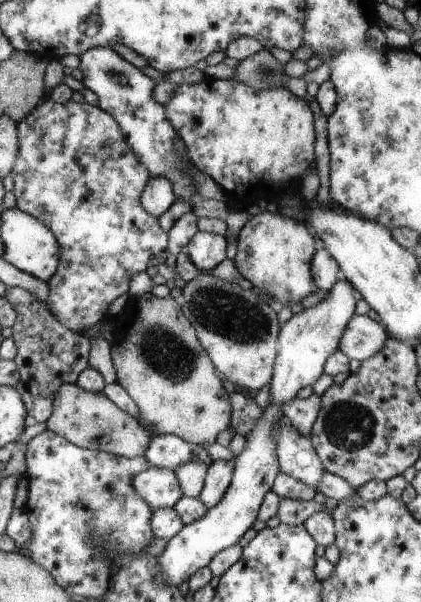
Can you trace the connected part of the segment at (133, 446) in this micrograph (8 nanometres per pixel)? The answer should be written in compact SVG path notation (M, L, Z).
M67 384L56 394L55 412L47 420L47 430L68 439L78 447L105 451L121 457L144 456L151 444L152 436L141 423L127 412L121 410L107 394L87 391L77 384Z

